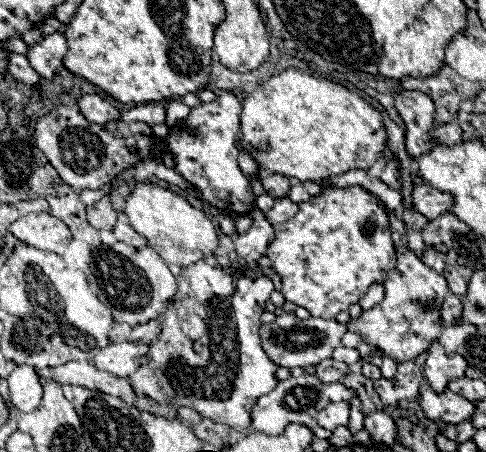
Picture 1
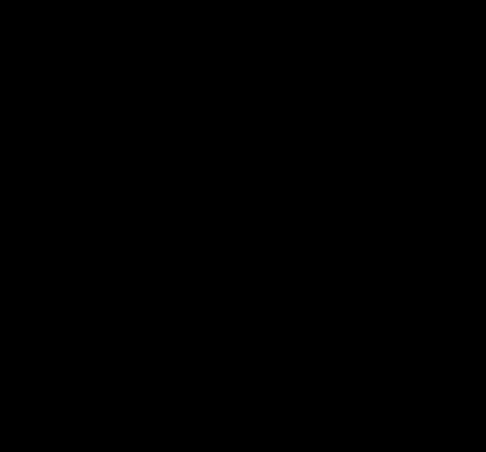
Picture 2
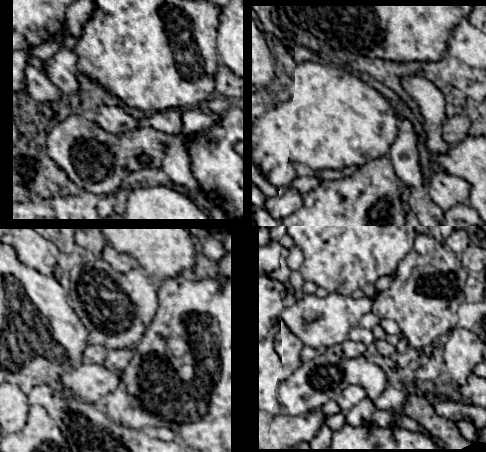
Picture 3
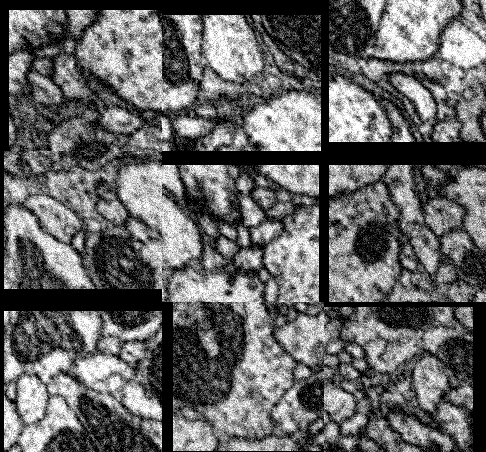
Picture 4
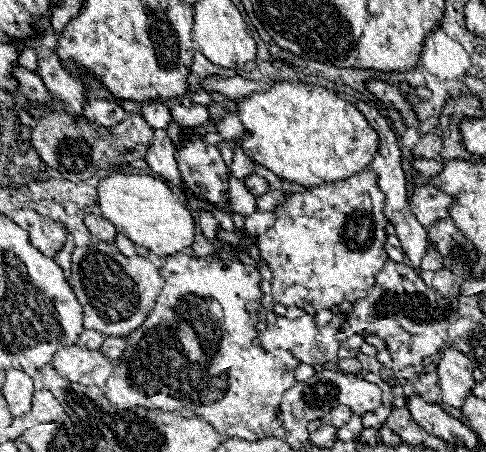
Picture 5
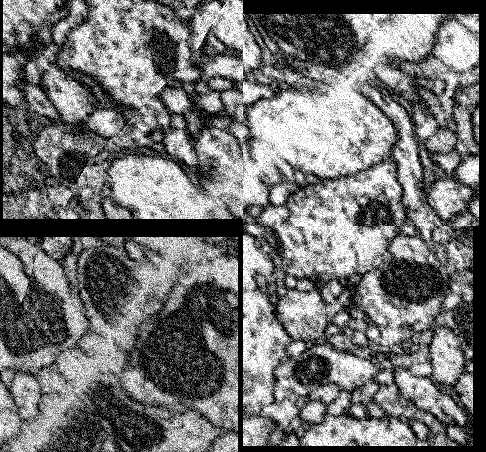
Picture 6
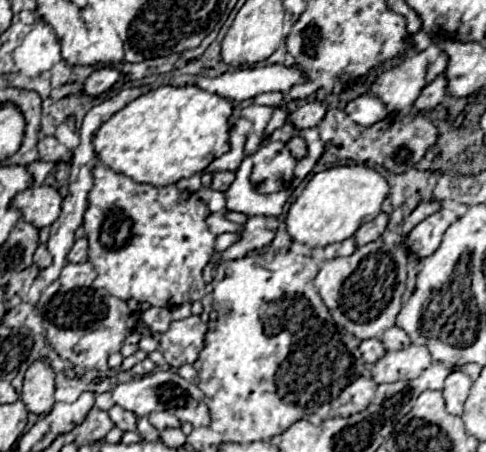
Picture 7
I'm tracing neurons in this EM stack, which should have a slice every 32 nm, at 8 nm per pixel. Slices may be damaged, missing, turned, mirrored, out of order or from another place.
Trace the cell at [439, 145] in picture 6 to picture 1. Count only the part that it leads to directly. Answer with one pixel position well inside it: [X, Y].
[450, 134]

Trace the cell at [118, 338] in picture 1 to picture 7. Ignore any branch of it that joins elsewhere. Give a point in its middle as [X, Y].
[393, 340]

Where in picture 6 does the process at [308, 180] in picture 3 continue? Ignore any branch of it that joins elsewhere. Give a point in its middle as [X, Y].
[279, 195]

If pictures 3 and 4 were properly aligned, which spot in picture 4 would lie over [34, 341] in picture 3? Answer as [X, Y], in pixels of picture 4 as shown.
[52, 331]

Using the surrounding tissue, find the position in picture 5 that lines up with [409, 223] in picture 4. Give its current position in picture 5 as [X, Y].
[394, 211]

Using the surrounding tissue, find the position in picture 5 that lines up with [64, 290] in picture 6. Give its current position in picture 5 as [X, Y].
[58, 288]

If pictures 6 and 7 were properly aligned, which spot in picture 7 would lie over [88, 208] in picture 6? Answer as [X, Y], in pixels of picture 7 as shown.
[402, 222]

